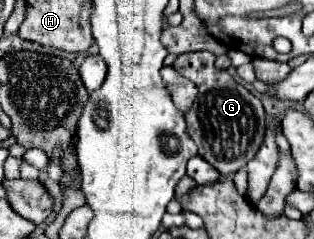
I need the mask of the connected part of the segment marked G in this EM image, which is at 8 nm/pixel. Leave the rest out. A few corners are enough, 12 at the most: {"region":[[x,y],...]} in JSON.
{"region":[[215,54],[173,68],[199,94],[187,134],[221,176],[265,138],[257,96],[215,68]]}

